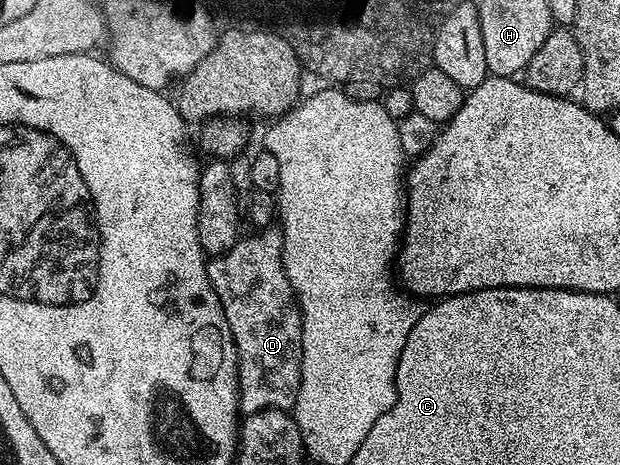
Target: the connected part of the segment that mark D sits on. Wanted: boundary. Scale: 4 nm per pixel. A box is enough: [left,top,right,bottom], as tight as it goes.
[207,227,303,414]

